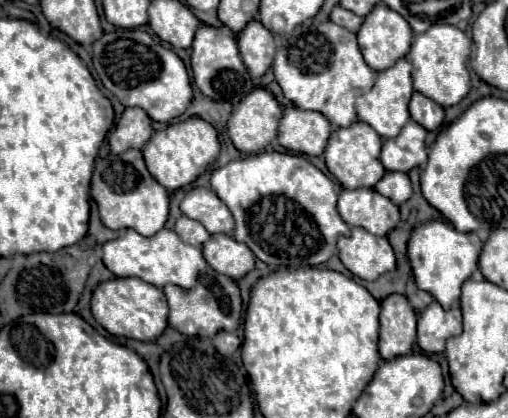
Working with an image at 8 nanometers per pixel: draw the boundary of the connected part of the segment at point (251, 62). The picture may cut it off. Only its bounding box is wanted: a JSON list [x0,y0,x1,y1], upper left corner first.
[237,20,275,78]

